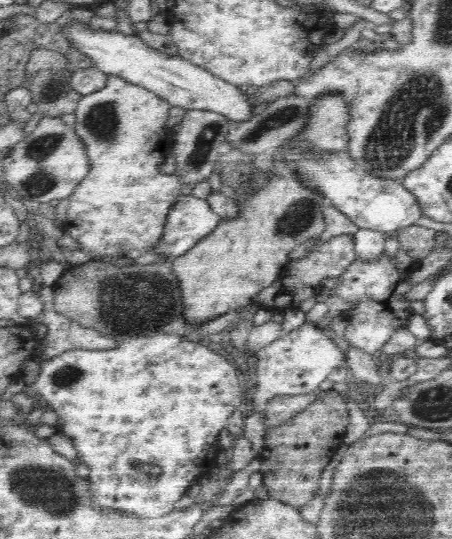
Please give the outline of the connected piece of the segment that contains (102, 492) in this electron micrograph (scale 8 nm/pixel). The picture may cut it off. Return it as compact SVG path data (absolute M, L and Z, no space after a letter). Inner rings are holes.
M155 334L155 338L129 338L123 344L119 344L115 350L68 350L53 356L53 358L41 361L40 371L35 381L35 388L42 403L55 410L58 415L57 433L64 434L72 440L73 446L77 450L77 457L81 462L85 462L90 467L89 493L93 505L101 507L103 511L121 511L132 515L139 515L144 518L161 518L175 510L175 502L186 494L188 488L192 486L203 475L211 475L211 470L218 466L215 456L217 456L219 446L217 436L219 432L227 426L227 418L235 412L241 403L243 394L240 390L241 374L236 370L233 362L227 355L215 353L207 347L206 343L198 341L191 342L171 336L171 334ZM131 462L147 462L155 466L163 466L159 476L149 476L137 468L131 466Z

